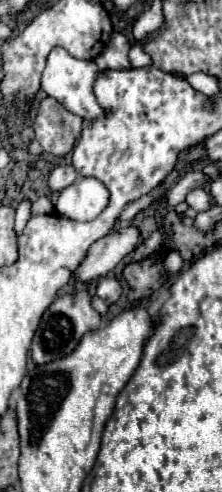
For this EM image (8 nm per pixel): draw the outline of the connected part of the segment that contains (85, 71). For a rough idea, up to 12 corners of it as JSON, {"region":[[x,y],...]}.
{"region":[[54,48],[42,90],[82,120],[106,110],[92,90],[100,70]]}

